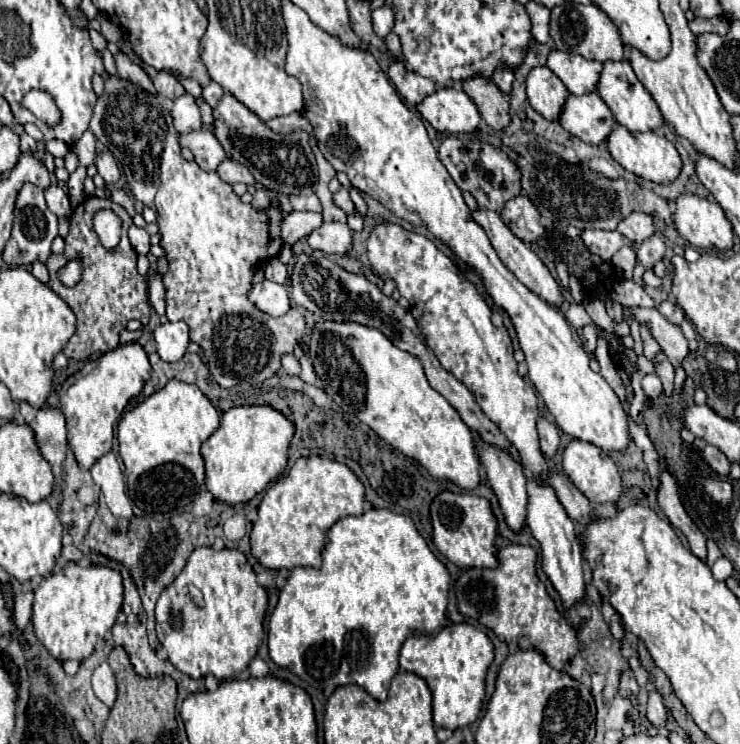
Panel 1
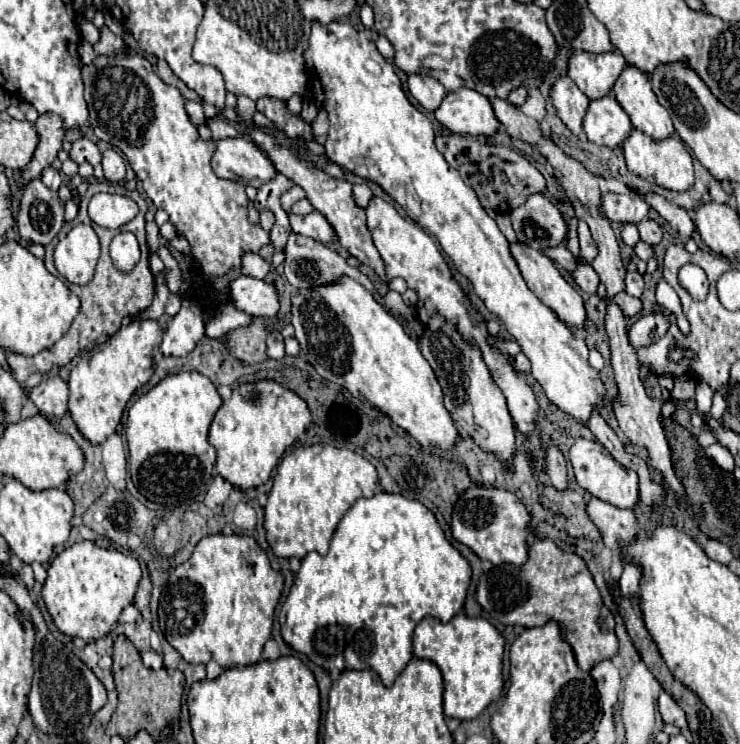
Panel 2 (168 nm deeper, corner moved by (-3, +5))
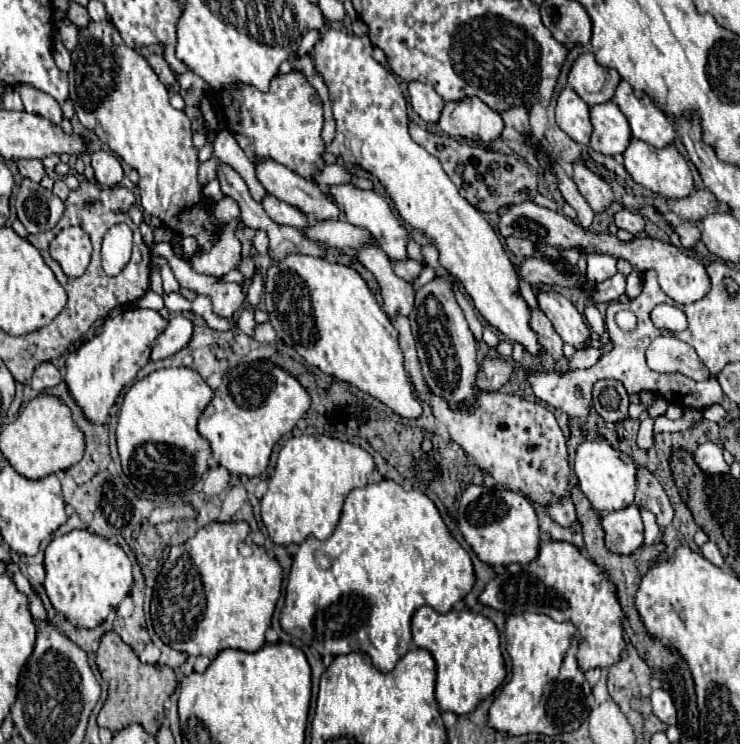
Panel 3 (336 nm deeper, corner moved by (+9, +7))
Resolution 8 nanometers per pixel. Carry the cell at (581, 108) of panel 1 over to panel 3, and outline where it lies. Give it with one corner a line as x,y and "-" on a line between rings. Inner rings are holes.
614,102
596,104
590,108
592,118
592,136
590,146
600,154
624,154
632,140
632,132
628,126
626,116
620,112
620,108

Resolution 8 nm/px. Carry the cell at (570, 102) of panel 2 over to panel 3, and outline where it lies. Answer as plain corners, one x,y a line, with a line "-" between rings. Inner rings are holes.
564,88
562,94
558,96
556,122
574,142
580,144
590,142
590,132
592,132
590,106
570,88

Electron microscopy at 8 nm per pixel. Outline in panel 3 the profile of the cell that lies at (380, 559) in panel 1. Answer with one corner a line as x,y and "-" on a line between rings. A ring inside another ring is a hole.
380,480
380,482
374,482
374,484
368,484
364,488
354,488
348,498
346,498
346,504
344,504
344,510
342,510
342,518
334,530
334,534
320,542
316,540
314,536
308,536
302,544
300,544
300,550
294,554
294,562
292,562
292,570
290,570
290,576
288,576
288,586
286,586
286,604
284,604
284,610
280,614
280,624
282,628
300,638
302,642
306,642
312,650
316,650
322,660
324,660
324,666
328,666
336,656
340,654
348,654
348,652
366,652
370,658
372,658
372,664
380,670
380,672
390,672
394,670
398,658
402,658
408,648
410,648
410,642
412,642
412,634
410,634
410,620
412,620
412,614
420,608
420,606
426,606
430,604
436,612
448,612
452,610
452,606
456,602
460,602
474,586
476,582
476,576
474,576
474,568
472,568
472,560
468,556
468,552
452,538
452,534
448,532
448,526
446,522
442,520
436,504
426,496
422,494
420,490
404,490
400,484
396,484
394,480
-
320,550
324,552
328,558
330,558
330,568
322,568
320,564
316,564
316,556
314,552

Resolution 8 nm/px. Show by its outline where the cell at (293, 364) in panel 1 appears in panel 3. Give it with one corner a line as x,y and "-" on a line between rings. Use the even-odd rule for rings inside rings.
244,308
244,310
240,310
240,314
238,314
238,322
236,322
236,326
244,332
244,334
252,334
252,330
254,330
254,326
256,326
256,322
254,322
254,314
252,314
252,310
248,310
248,308

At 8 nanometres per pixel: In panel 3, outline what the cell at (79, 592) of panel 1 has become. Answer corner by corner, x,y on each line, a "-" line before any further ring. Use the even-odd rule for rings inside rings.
88,530
56,536
46,548
44,588
52,606
78,628
94,628
118,608
132,586
132,562
118,546

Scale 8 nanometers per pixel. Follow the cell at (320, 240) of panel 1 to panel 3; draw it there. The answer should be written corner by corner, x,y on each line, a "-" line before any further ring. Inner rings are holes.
266,194
262,198
262,208
264,212
268,212
270,220
276,224
286,224
286,226
294,226
294,228
306,228
308,226
308,218
294,206
276,200
272,194

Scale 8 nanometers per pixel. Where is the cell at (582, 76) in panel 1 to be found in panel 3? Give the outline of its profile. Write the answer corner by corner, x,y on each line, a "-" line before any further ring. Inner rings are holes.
584,52
574,62
568,74
568,82
588,106
596,106
612,100
614,90
620,82
620,74
616,70
602,68
600,64
596,64
592,52

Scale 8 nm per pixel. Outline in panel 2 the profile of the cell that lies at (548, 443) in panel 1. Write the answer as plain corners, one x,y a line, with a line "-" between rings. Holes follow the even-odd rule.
552,444
546,450
546,462
548,462
548,474
550,474
550,482
556,490
566,490
568,482
566,482
566,460
564,454
560,452
558,444

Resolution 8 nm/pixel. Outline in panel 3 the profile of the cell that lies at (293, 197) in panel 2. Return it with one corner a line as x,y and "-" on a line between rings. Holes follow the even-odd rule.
220,130
216,134
216,140
214,140
214,156
220,160
220,162
226,162
230,164
246,182
248,190
252,192
252,198
254,200
262,200
266,190
264,186
256,180
256,168
254,164
248,160
248,156
244,154
244,150
238,146
236,138
228,132
228,130

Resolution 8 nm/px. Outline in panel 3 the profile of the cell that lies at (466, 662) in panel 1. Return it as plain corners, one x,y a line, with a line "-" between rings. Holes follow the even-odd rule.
430,606
418,608
412,616
412,638
418,648
430,650
436,660
436,700
442,712
472,712
506,678
500,636
494,622
468,608
450,610
446,614
440,614

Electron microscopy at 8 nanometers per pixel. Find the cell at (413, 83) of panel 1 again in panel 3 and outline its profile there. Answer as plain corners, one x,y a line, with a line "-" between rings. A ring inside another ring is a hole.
410,82
410,104
414,112
430,124
436,124
440,118
440,108
444,106
444,100
436,94
436,90
430,84
424,82

